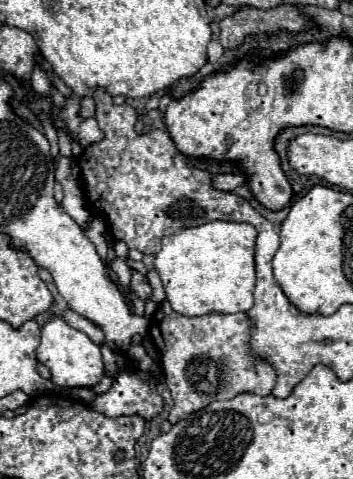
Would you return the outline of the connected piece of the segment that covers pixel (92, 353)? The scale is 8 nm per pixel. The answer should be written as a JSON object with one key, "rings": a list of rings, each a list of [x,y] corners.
{"rings":[[[54,318],[42,328],[42,340],[36,348],[38,360],[50,370],[52,382],[58,388],[82,388],[96,386],[104,376],[104,362],[100,346],[96,346],[84,332],[70,328],[62,318]]]}

